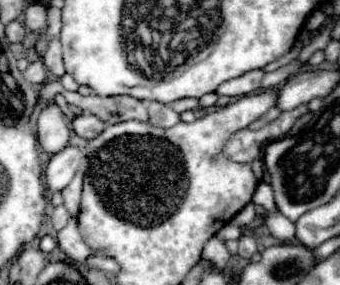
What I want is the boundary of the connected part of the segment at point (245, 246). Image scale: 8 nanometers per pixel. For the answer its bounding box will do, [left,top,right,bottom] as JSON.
[238,235,258,259]

